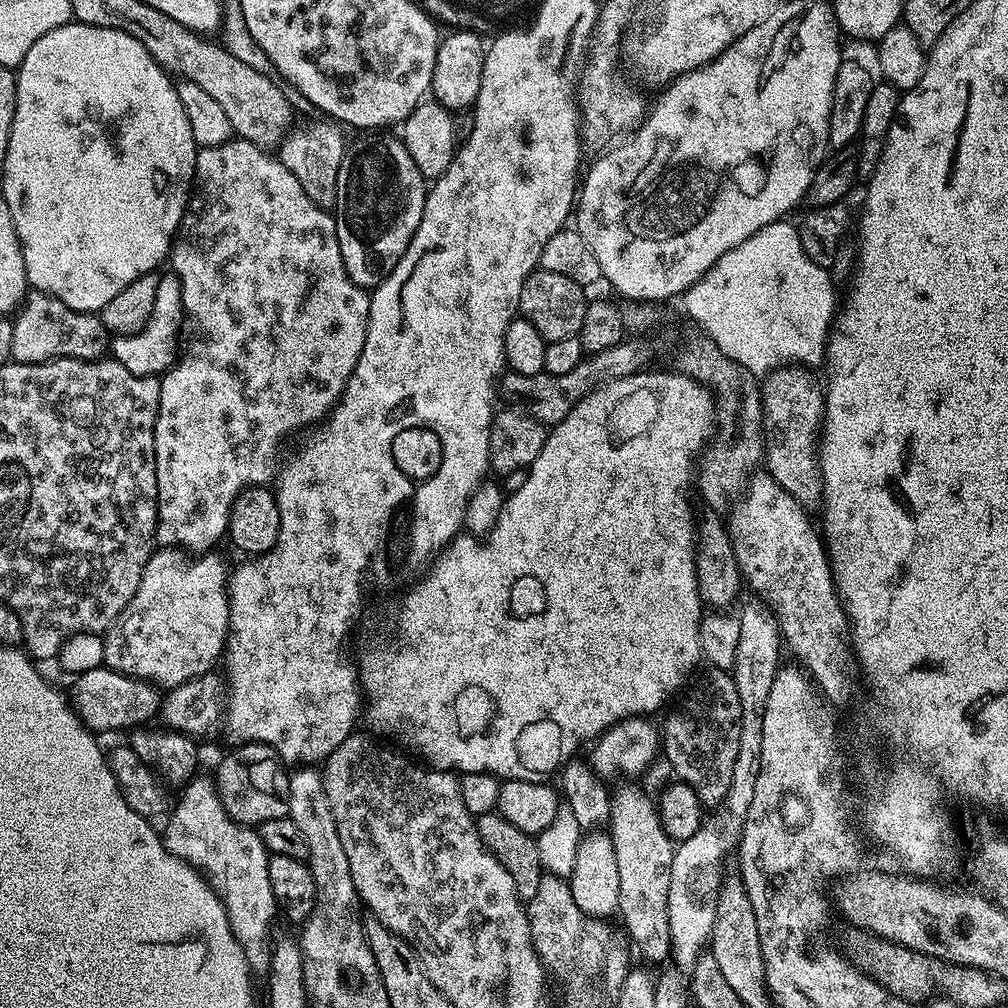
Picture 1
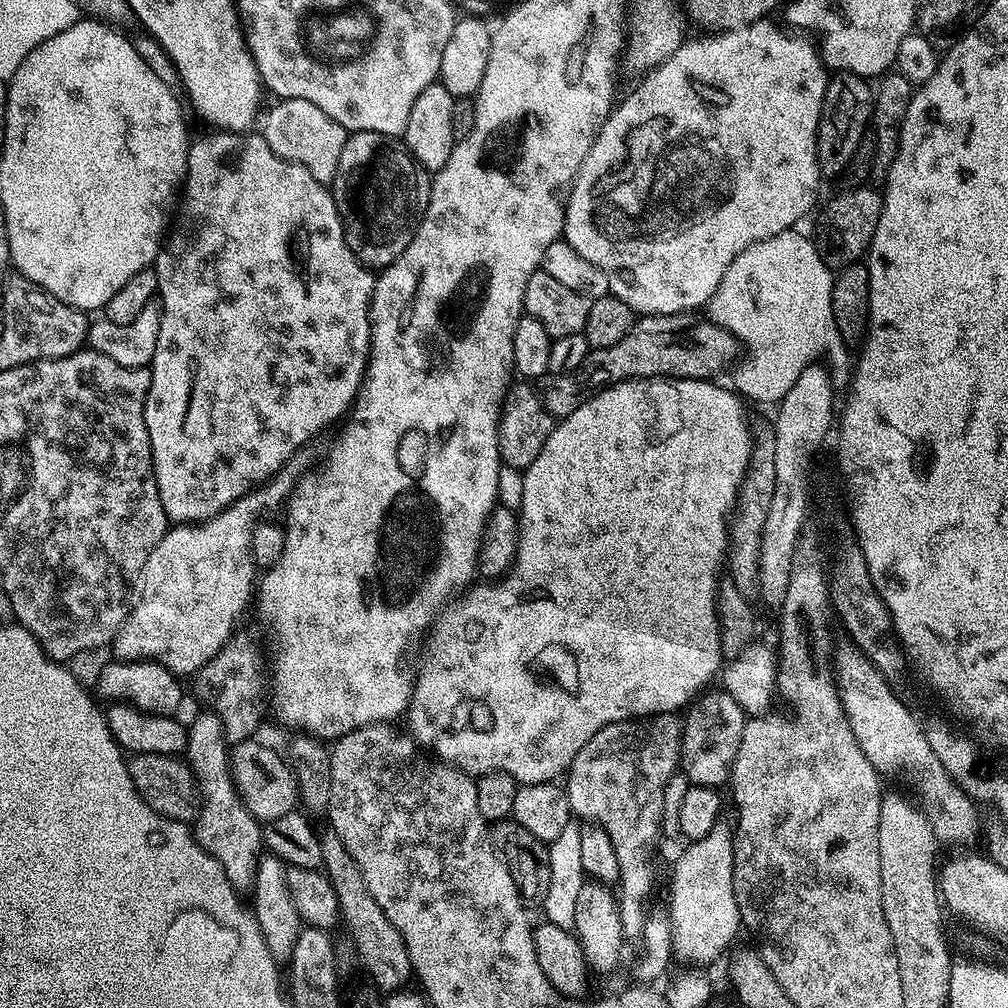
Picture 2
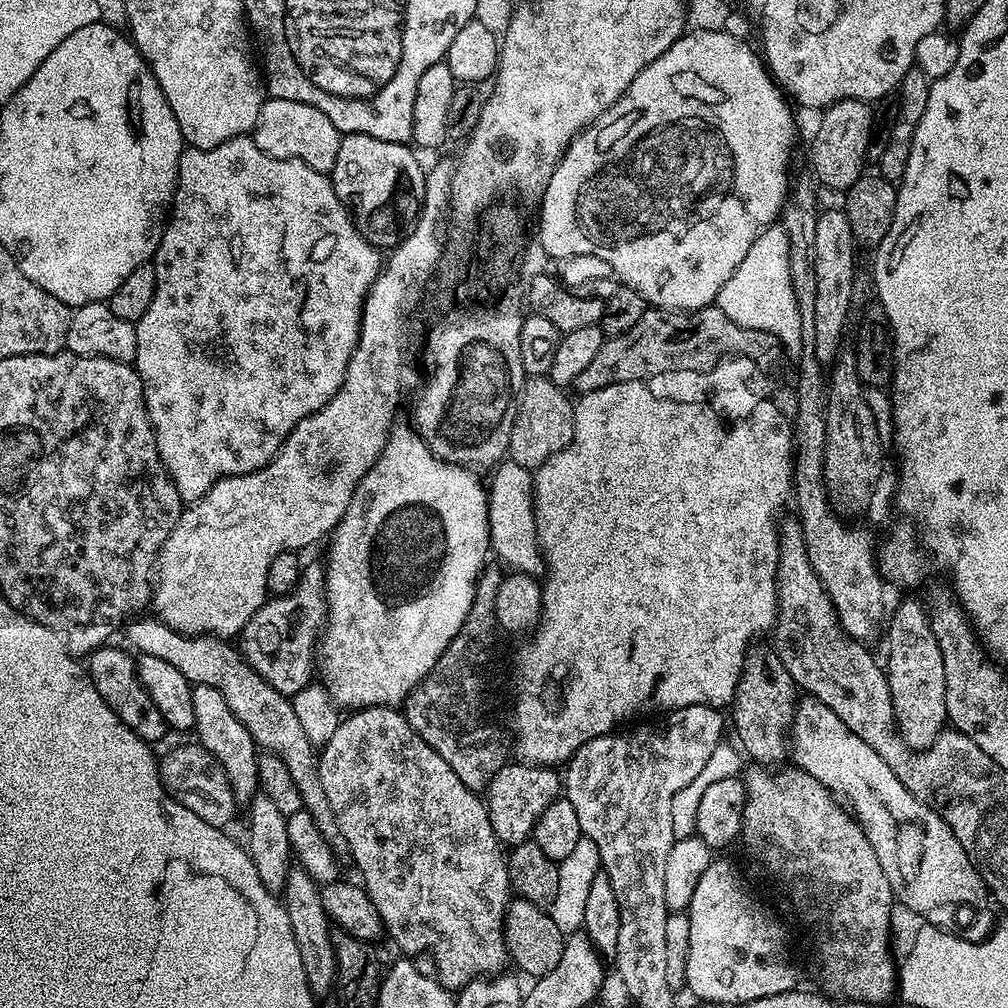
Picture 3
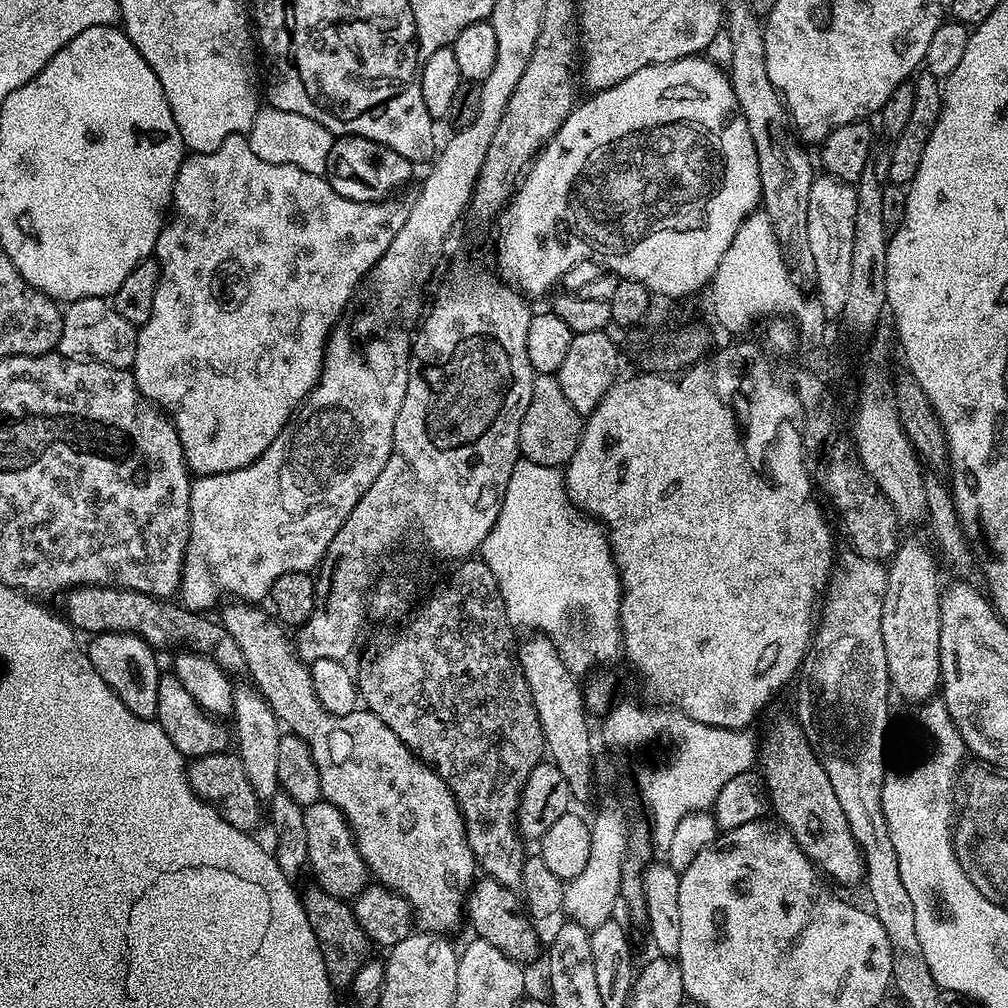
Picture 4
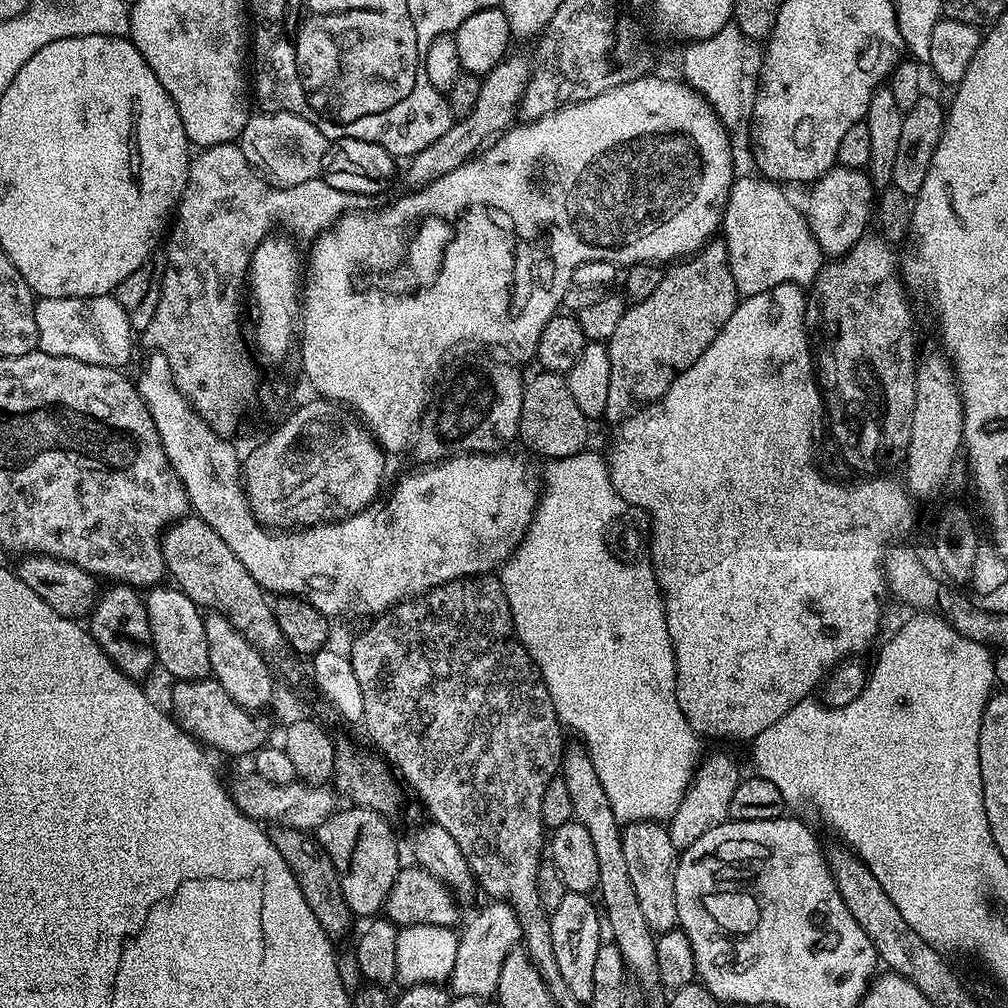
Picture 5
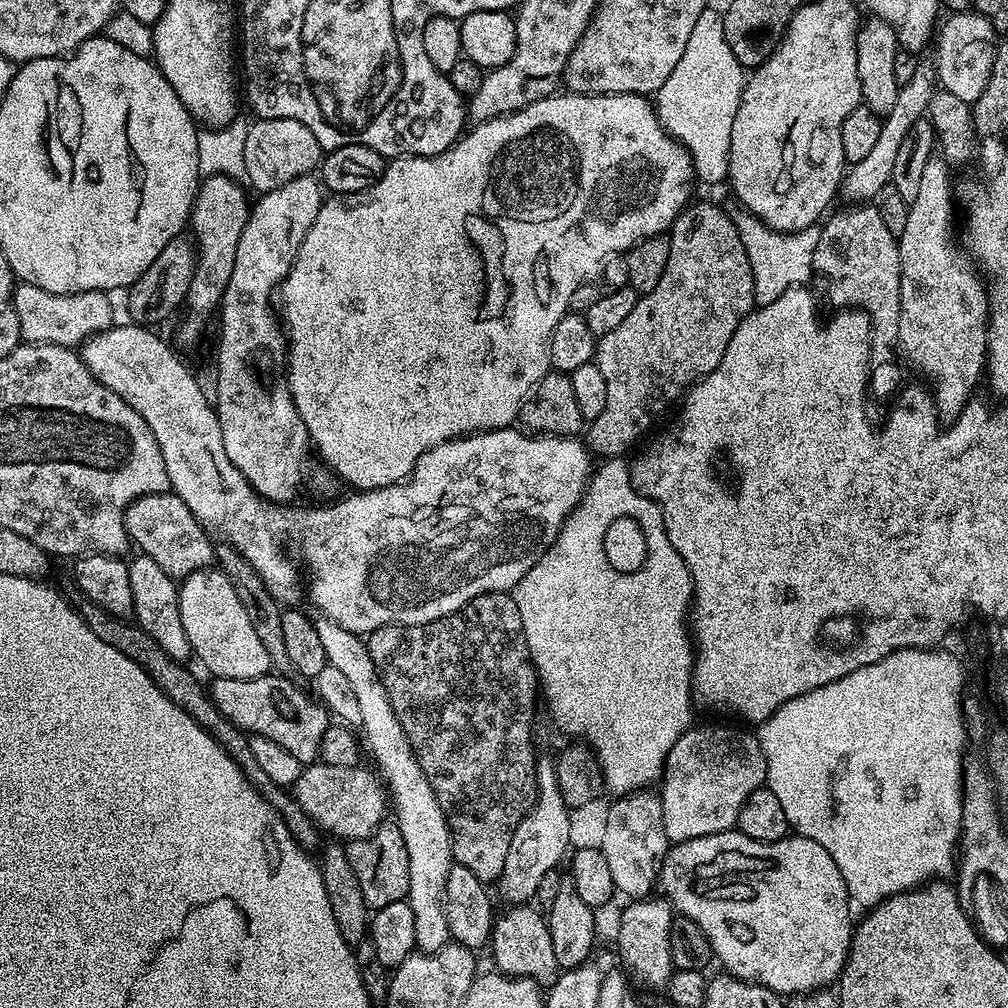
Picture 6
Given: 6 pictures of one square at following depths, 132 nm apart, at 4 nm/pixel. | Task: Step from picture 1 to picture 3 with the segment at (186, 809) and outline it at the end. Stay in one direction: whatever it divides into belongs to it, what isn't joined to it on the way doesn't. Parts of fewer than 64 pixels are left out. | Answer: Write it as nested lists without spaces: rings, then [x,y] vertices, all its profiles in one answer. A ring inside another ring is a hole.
[[[198,684],[193,687],[192,697],[196,723],[195,739],[206,750],[210,750],[210,754],[218,758],[222,770],[226,770],[237,805],[247,805],[258,792],[258,749],[254,738],[250,738],[250,730],[246,730],[246,726],[242,726],[242,722],[234,718],[234,710],[226,706],[226,698],[222,698],[218,689]]]

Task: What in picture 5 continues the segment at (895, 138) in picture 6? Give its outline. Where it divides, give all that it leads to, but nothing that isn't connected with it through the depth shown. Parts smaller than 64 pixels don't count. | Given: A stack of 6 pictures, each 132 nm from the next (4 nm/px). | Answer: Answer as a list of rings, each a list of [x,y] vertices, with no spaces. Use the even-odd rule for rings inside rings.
[[[831,168],[811,185],[806,215],[808,225],[825,257],[844,256],[869,231],[874,216],[874,189],[867,171],[859,168]]]

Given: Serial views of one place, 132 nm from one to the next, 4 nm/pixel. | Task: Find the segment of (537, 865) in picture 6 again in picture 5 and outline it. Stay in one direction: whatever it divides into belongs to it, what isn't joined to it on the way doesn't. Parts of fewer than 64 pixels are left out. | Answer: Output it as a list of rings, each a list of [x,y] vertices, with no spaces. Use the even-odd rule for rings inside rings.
[[[488,902],[488,905],[459,933],[458,955],[454,958],[454,970],[450,988],[456,996],[495,997],[498,978],[502,975],[502,962],[506,954],[521,943],[520,923],[512,905],[507,902]]]

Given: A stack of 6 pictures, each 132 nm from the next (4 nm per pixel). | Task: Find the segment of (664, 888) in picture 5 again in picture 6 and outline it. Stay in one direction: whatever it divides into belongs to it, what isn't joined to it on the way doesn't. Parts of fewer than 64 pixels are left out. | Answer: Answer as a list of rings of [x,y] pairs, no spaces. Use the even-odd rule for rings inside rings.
[[[652,790],[629,792],[627,796],[616,796],[613,804],[609,806],[608,813],[604,816],[604,829],[600,832],[598,847],[600,853],[610,865],[610,875],[614,877],[614,886],[617,893],[624,898],[644,898],[653,887],[657,887],[660,879],[660,867],[666,858],[670,841],[666,834],[666,826],[662,826],[662,802],[659,795]]]

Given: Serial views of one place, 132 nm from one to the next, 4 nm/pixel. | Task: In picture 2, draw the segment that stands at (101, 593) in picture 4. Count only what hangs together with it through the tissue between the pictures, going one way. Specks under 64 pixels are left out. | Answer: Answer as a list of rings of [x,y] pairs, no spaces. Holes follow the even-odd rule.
[[[331,830],[321,831],[319,838],[322,846],[320,868],[334,886],[334,895],[338,898],[340,907],[340,919],[343,927],[348,927],[348,932],[352,935],[352,944],[368,971],[367,979],[384,994],[403,989],[407,985],[404,983],[408,979],[411,981],[414,973],[398,930],[394,930],[390,918],[382,914],[382,906],[374,902],[374,894],[370,894],[366,887],[366,878],[362,878],[362,870],[358,870],[358,862],[354,862],[350,850],[346,850],[342,838],[338,838],[338,834]]]

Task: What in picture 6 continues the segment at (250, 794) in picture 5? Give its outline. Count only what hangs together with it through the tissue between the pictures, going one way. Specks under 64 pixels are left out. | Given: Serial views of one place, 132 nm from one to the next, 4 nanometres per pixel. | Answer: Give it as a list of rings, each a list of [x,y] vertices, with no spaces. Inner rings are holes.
[[[323,762],[307,765],[294,785],[294,799],[319,829],[333,832],[333,837],[344,842],[368,836],[386,820],[385,787],[364,766],[330,766]]]

